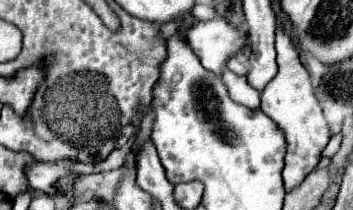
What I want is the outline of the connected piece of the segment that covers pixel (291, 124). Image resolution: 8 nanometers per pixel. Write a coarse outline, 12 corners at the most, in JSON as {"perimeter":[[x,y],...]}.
{"perimeter":[[277,30],[279,72],[261,110],[285,132],[285,190],[319,164],[331,132],[309,72]]}

